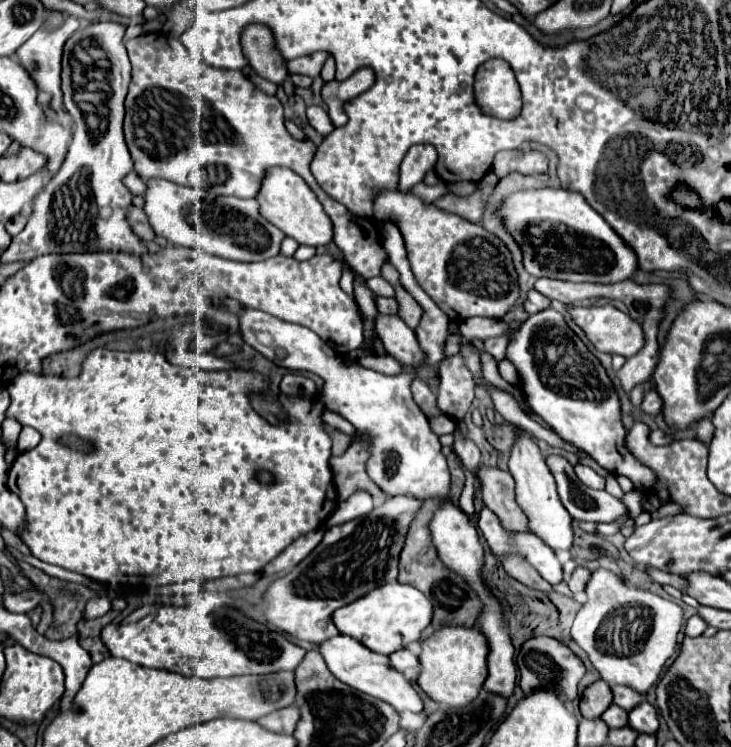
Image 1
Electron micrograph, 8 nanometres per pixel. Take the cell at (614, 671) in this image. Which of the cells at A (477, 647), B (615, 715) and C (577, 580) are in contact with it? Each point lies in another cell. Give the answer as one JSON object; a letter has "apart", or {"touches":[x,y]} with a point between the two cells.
{"A":"apart","B":"apart","C":{"touches":[587,583]}}

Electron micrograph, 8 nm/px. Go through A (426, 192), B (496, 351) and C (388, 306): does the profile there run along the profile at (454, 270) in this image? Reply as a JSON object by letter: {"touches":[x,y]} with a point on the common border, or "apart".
{"A":{"touches":[421,198]},"B":{"touches":[495,336]},"C":"apart"}

